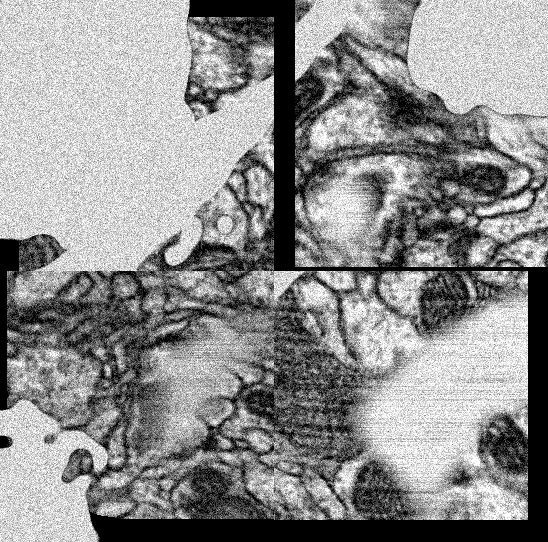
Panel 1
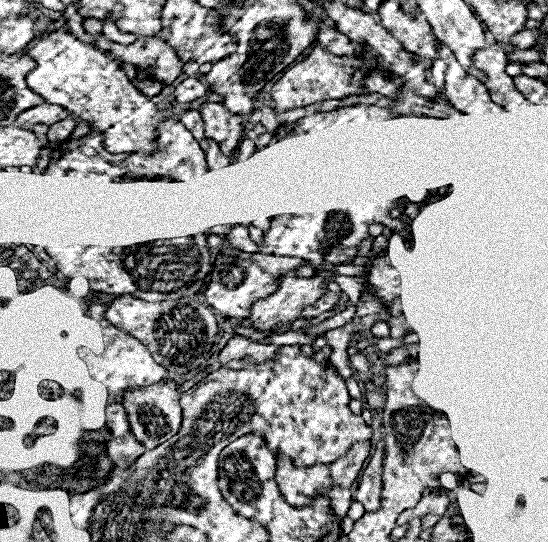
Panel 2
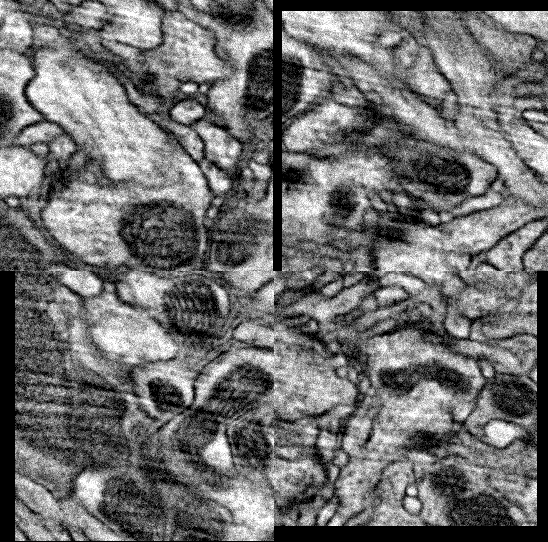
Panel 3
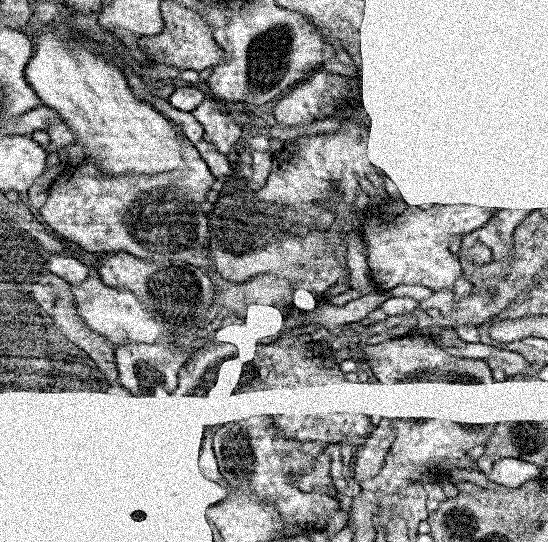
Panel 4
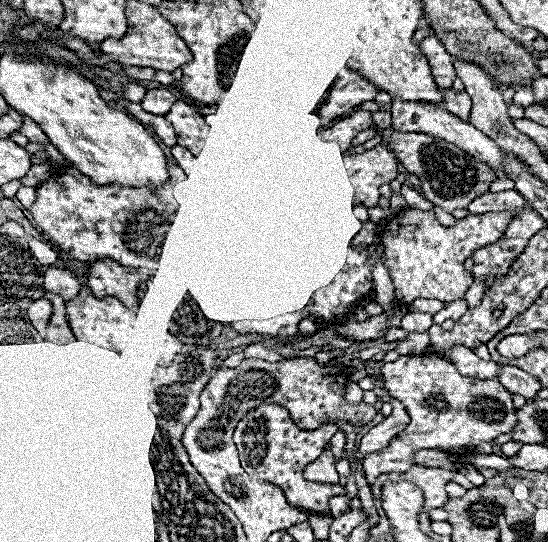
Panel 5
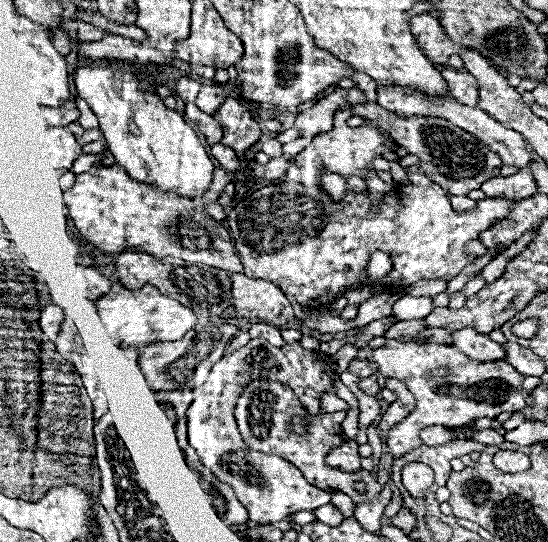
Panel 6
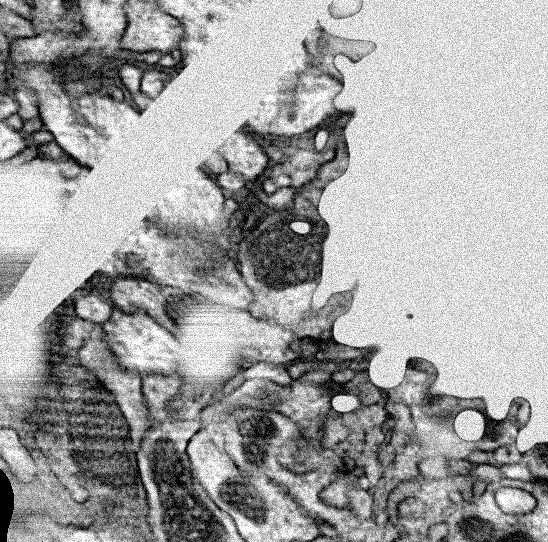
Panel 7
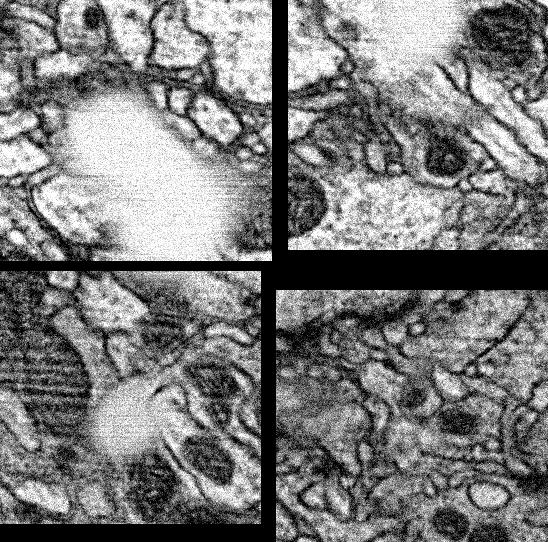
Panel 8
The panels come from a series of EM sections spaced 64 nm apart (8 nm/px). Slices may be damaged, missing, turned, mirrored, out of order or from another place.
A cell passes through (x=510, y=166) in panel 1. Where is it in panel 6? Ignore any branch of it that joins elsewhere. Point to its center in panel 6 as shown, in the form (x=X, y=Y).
(x=456, y=160)

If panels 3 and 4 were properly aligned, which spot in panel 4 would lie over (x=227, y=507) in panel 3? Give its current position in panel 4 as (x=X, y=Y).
(x=214, y=523)

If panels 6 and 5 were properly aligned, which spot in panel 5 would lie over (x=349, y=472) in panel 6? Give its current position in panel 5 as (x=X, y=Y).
(x=325, y=489)

